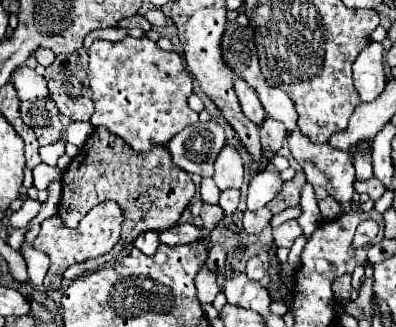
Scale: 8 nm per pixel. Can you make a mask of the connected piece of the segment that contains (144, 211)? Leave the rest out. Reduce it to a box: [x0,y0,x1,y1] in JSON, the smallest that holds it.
[59,128,195,278]

